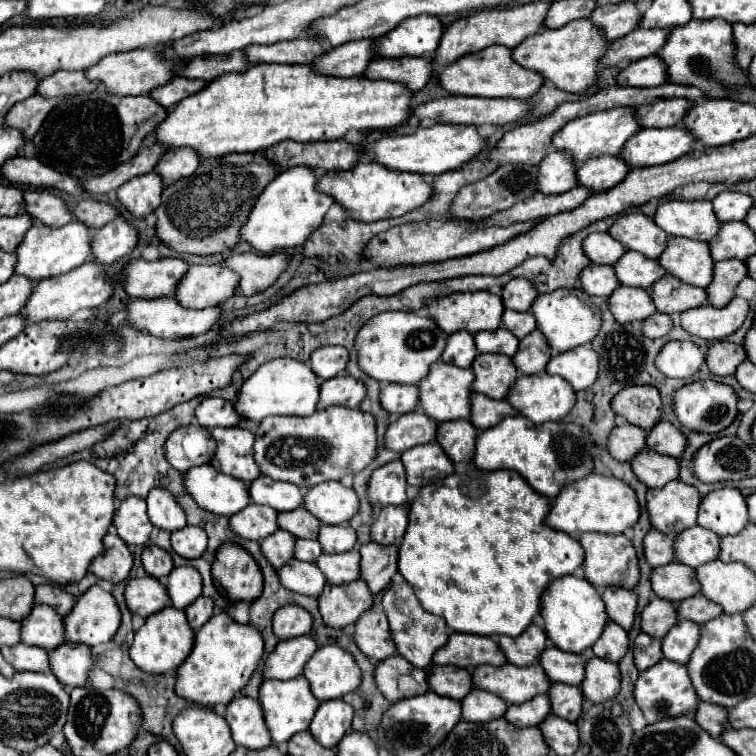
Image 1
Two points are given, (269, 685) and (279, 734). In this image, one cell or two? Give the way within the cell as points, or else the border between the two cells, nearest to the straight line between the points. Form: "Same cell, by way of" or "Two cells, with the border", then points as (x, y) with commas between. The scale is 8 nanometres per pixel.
Same cell, by way of (282, 729)

